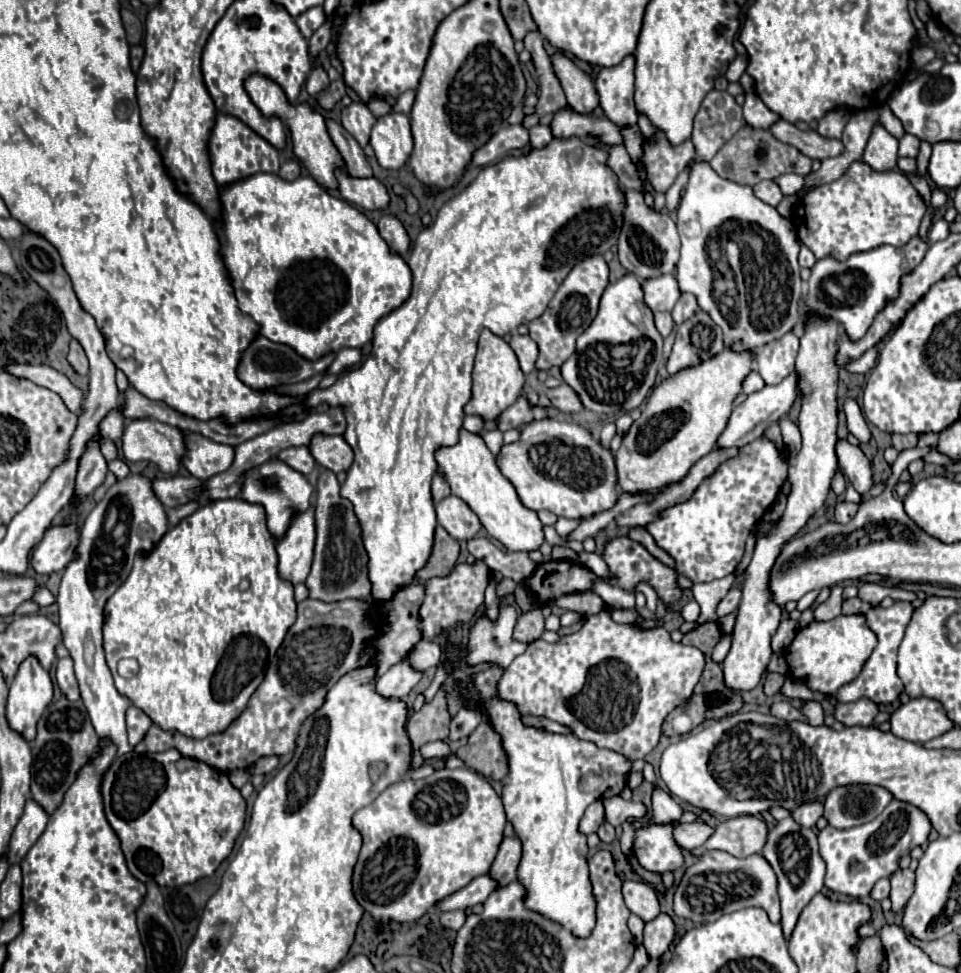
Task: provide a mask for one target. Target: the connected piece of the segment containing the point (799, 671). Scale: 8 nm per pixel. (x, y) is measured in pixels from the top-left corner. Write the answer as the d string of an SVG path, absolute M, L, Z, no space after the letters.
M841 614L841 616L835 616L833 620L827 620L827 622L813 620L811 624L799 628L793 642L785 650L783 658L789 666L789 674L795 680L805 682L807 688L813 692L831 696L843 684L859 676L875 644L877 644L875 632L867 626L867 620L863 618L863 614L851 614L851 616Z

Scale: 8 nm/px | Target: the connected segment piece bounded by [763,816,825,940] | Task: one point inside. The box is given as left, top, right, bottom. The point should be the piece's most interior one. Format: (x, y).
(799, 868)

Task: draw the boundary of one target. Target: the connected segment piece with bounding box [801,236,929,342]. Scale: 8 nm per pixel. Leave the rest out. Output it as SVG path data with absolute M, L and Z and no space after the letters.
M919 236L911 238L907 246L879 246L875 250L851 254L845 262L835 258L823 258L811 268L811 278L807 282L807 294L803 296L801 322L807 312L821 316L831 316L839 322L841 328L849 334L853 342L865 336L875 314L885 306L887 300L893 300L899 292L899 280L903 274L909 274L925 256L929 244Z

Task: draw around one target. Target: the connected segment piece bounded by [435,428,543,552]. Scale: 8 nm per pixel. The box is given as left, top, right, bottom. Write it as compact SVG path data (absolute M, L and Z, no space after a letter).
M459 430L459 442L455 446L443 446L435 450L437 470L451 488L451 494L459 496L467 506L479 516L483 528L505 544L511 552L529 552L537 550L543 542L543 524L537 518L537 512L525 508L513 488L513 484L501 474L495 464L495 456L485 446L479 434Z

